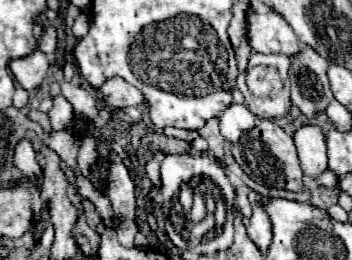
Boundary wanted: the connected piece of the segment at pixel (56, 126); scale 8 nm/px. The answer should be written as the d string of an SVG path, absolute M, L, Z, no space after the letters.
M56 95L52 101L54 101L54 107L52 107L52 111L48 113L48 115L50 115L52 129L54 129L54 131L68 129L70 123L72 123L72 119L74 119L74 111L72 111L70 101L68 101L64 95Z

